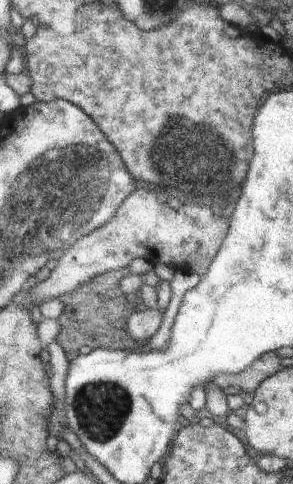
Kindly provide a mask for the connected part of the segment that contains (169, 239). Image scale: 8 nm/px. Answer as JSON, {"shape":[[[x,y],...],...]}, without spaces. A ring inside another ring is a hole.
{"shape":[[[146,188],[131,192],[120,204],[111,221],[84,235],[66,250],[48,278],[29,287],[27,293],[20,292],[21,307],[30,312],[32,306],[40,307],[44,301],[58,299],[62,294],[78,290],[82,284],[96,276],[110,271],[126,272],[128,264],[135,258],[144,258],[153,265],[160,262],[202,277],[222,246],[230,218],[214,218],[211,209],[206,208],[206,202],[200,202],[197,206],[187,203],[176,212],[159,194],[159,189]]]}

